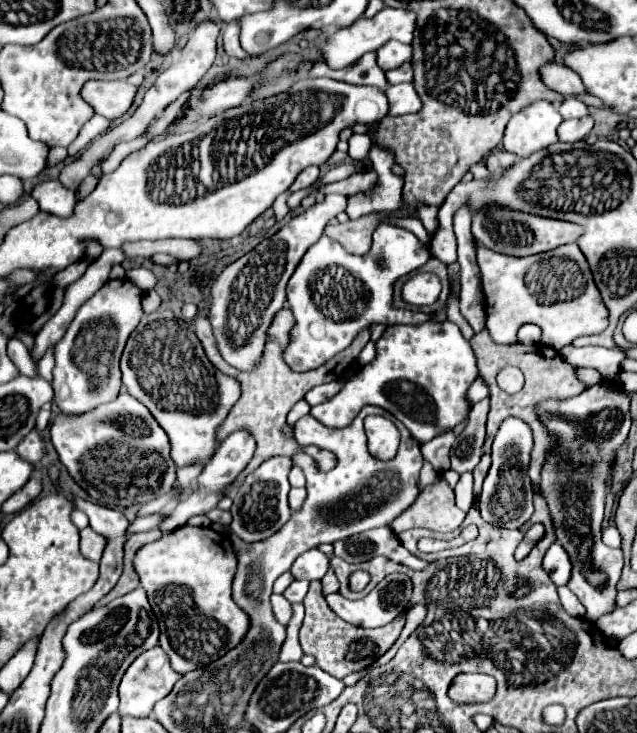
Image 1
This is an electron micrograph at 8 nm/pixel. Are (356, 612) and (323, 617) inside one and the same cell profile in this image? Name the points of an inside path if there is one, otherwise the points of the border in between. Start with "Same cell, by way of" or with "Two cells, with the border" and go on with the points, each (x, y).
Two cells, with the border (325, 597), (330, 609), (340, 619), (363, 628), (381, 627), (404, 615)

